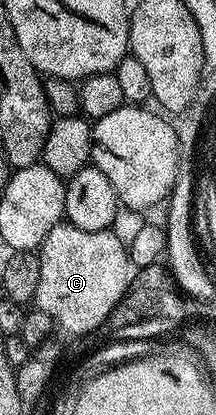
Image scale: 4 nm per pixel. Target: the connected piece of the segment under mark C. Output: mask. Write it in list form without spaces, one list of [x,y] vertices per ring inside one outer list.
[[[62,223],[56,225],[47,235],[47,239],[43,239],[43,243],[39,246],[39,287],[37,288],[37,296],[35,298],[36,308],[41,309],[47,315],[51,315],[54,326],[58,330],[66,329],[69,333],[89,333],[97,331],[105,321],[108,321],[112,315],[112,309],[120,303],[125,297],[124,287],[125,281],[129,281],[129,276],[135,272],[133,261],[129,257],[129,250],[124,240],[120,241],[116,237],[116,232],[104,229],[103,231],[79,231],[79,227]]]

